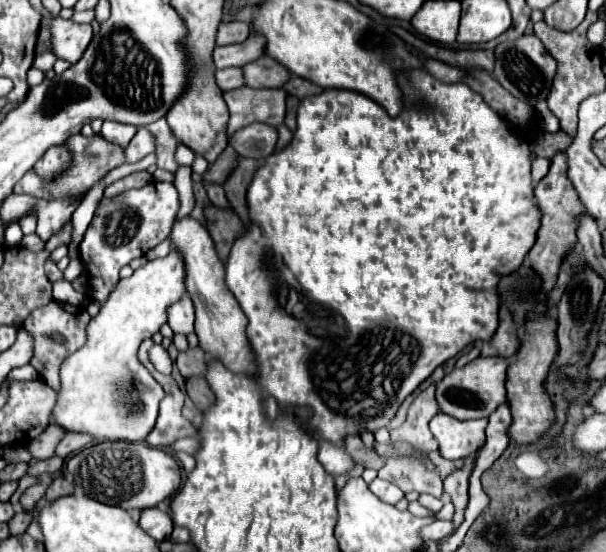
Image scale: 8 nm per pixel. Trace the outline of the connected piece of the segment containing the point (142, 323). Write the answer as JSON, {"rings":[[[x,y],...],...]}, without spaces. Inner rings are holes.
{"rings":[[[171,249],[167,257],[147,261],[129,279],[121,279],[117,283],[115,291],[111,291],[109,299],[103,303],[99,315],[95,315],[87,325],[87,343],[79,351],[69,355],[61,365],[61,389],[57,393],[57,405],[53,409],[53,417],[59,425],[63,425],[67,431],[91,433],[97,439],[145,441],[145,437],[155,427],[159,403],[165,391],[139,363],[137,349],[143,339],[149,339],[161,329],[163,323],[167,323],[167,307],[171,303],[177,303],[185,293],[185,263],[175,249]]]}

